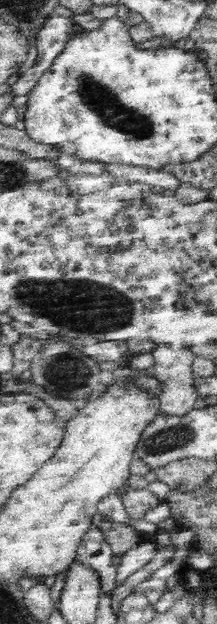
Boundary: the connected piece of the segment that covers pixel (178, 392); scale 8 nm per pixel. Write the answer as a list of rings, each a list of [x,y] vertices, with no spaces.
[[[156,344],[151,353],[155,361],[152,373],[162,382],[158,393],[159,413],[184,417],[194,409],[194,403],[199,398],[191,386],[194,352],[188,346],[174,348],[170,344]]]

